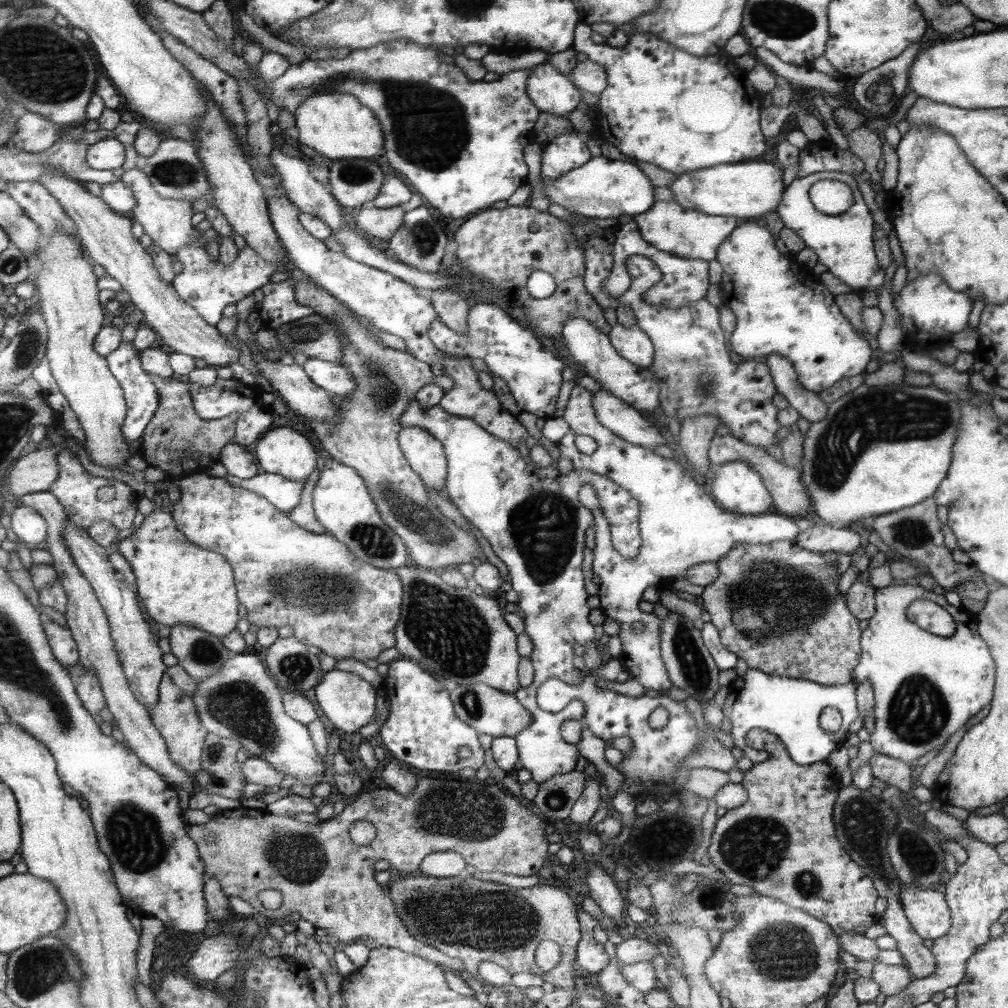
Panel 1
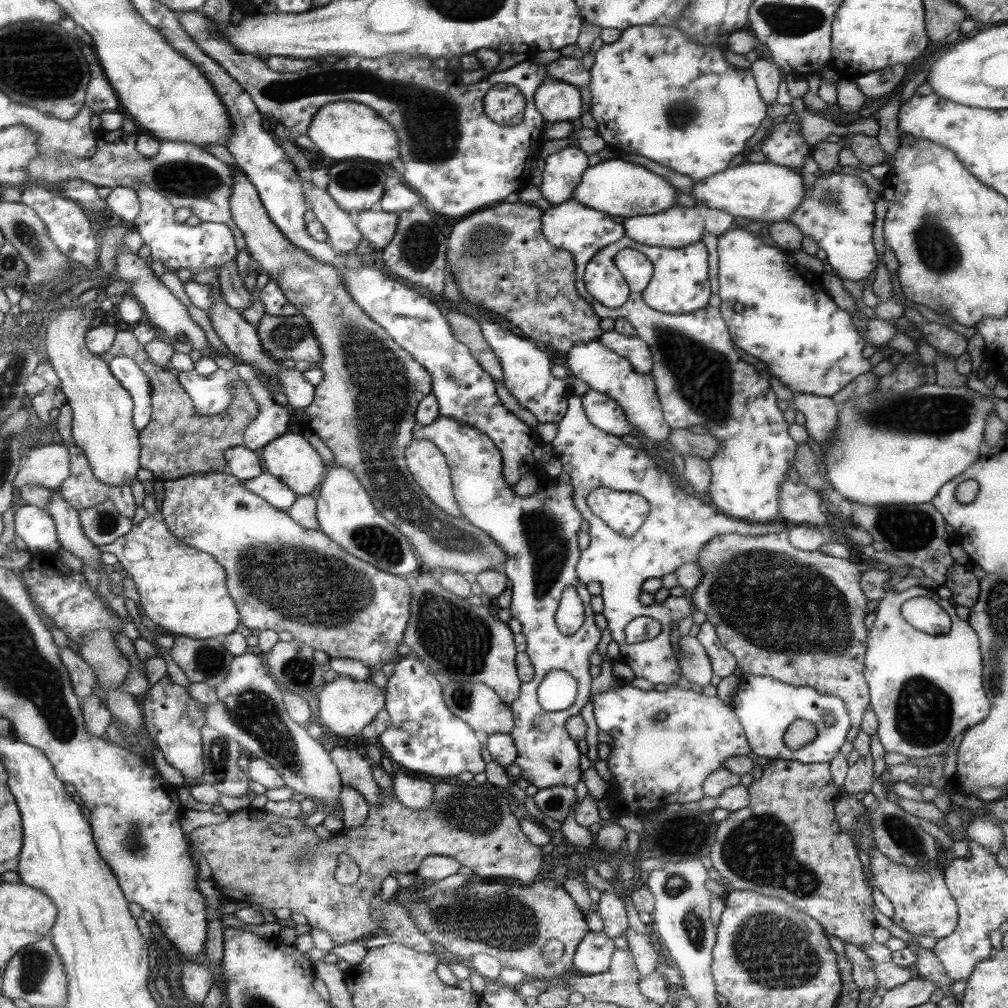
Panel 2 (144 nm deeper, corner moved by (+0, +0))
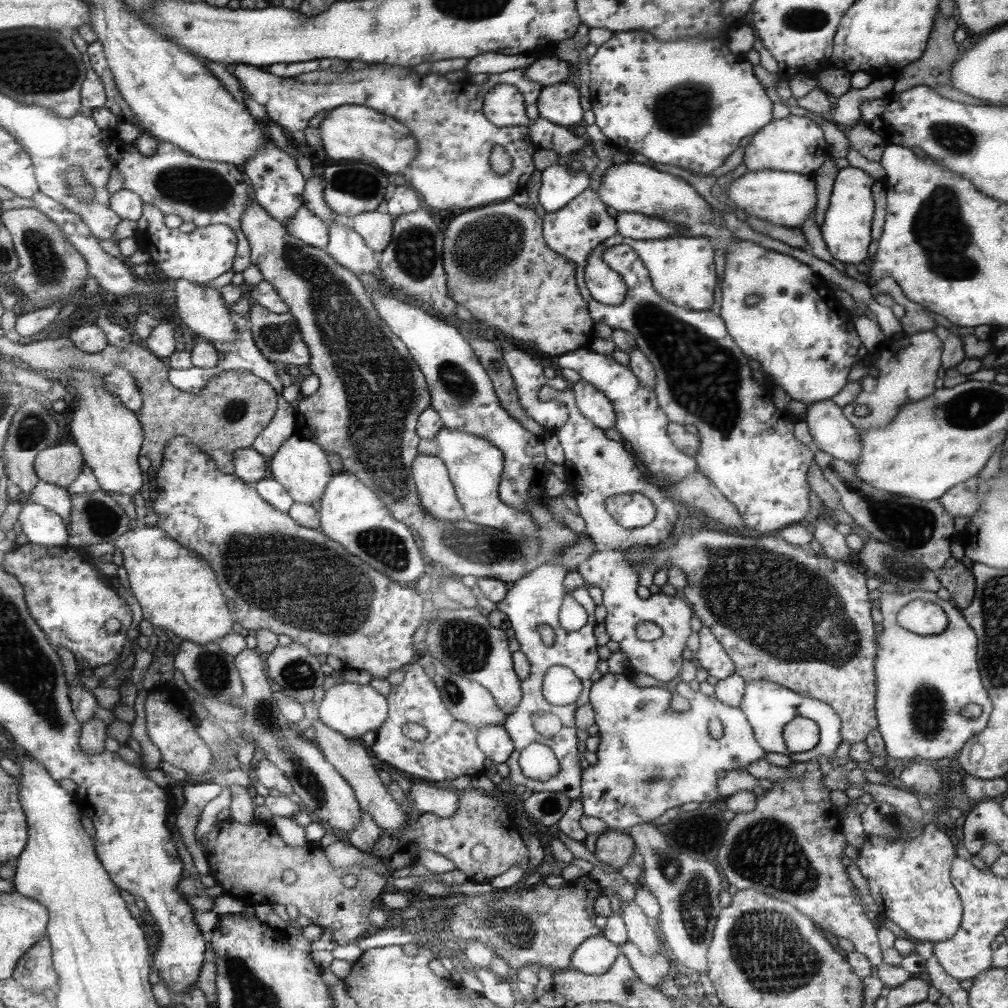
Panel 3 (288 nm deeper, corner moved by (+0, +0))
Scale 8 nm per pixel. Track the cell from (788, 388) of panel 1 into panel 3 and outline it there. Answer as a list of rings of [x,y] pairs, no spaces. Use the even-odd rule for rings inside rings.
[[[831,400],[811,402],[807,404],[805,416],[809,434],[819,450],[847,464],[857,460],[861,452],[859,430],[847,422],[843,410],[835,402]]]

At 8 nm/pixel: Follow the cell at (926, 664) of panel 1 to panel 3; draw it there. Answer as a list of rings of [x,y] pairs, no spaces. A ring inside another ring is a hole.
[[[911,590],[907,594],[881,594],[877,600],[877,618],[881,620],[883,632],[877,636],[877,654],[875,654],[875,710],[877,710],[877,730],[883,738],[885,754],[893,760],[943,760],[959,754],[961,748],[973,738],[979,736],[993,716],[993,704],[989,702],[989,688],[985,688],[985,676],[981,676],[981,660],[977,660],[977,648],[981,648],[981,636],[965,622],[963,612],[953,608],[947,600],[937,598],[935,592]],[[911,600],[927,600],[937,604],[947,614],[947,628],[937,636],[919,636],[897,624],[899,610]],[[967,704],[977,704],[981,716],[977,720],[965,720],[961,708]]]

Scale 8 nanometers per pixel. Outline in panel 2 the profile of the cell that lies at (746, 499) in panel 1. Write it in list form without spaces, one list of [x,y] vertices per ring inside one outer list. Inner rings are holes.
[[[569,200],[569,202],[545,212],[545,238],[549,238],[549,242],[553,242],[553,246],[569,250],[575,258],[577,292],[593,306],[595,314],[601,316],[601,320],[603,318],[613,318],[613,320],[625,318],[635,328],[641,342],[647,346],[651,360],[653,360],[653,368],[649,374],[655,378],[663,418],[669,424],[669,428],[671,430],[689,430],[695,424],[701,424],[709,430],[709,434],[713,434],[721,442],[721,450],[707,462],[711,468],[711,484],[707,488],[711,504],[715,504],[715,508],[721,508],[725,512],[725,516],[741,518],[745,522],[765,524],[765,522],[779,520],[779,484],[783,480],[787,480],[785,470],[793,468],[797,450],[795,450],[795,442],[787,434],[787,424],[781,416],[781,410],[775,406],[775,396],[769,386],[769,378],[771,378],[769,370],[763,368],[763,374],[759,374],[755,370],[755,366],[741,362],[739,356],[735,352],[731,352],[731,340],[729,340],[727,328],[723,324],[723,316],[719,316],[719,312],[721,312],[719,308],[709,306],[709,308],[701,308],[701,310],[689,312],[689,314],[661,314],[661,312],[649,308],[643,300],[643,294],[645,294],[645,288],[649,288],[649,282],[653,280],[655,270],[653,270],[653,262],[635,250],[619,250],[615,254],[615,266],[629,286],[627,302],[621,308],[607,308],[607,306],[599,304],[597,300],[593,300],[593,296],[587,294],[585,284],[583,284],[585,268],[597,256],[597,252],[605,252],[605,248],[609,248],[609,244],[619,242],[623,236],[625,236],[623,224],[615,224],[603,212],[585,208],[585,206],[577,204],[577,200]]]

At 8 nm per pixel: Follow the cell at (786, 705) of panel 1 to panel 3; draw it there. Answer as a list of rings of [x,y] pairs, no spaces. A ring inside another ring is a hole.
[[[757,680],[757,682],[745,684],[745,698],[741,700],[739,708],[745,714],[745,718],[749,720],[749,726],[753,728],[753,736],[755,736],[757,744],[761,746],[761,750],[765,750],[765,754],[783,754],[791,762],[799,762],[799,764],[803,764],[803,762],[833,762],[833,760],[837,760],[835,752],[837,752],[837,746],[843,742],[843,738],[841,738],[841,718],[837,718],[837,714],[833,714],[833,708],[829,708],[827,704],[823,704],[819,700],[813,700],[809,696],[795,694],[793,690],[787,690],[785,686],[779,686],[779,684],[771,684],[769,680]],[[797,716],[813,720],[817,724],[819,742],[809,752],[793,754],[785,746],[783,730]]]

